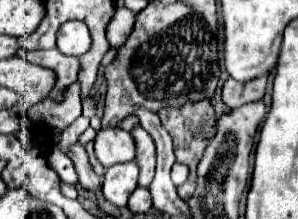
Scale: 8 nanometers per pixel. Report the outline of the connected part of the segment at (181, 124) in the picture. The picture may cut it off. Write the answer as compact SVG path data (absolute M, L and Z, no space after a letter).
M202 101L202 103L186 103L186 107L182 109L166 109L166 111L160 111L158 113L160 121L162 121L162 127L172 135L174 139L174 153L176 153L176 161L178 163L186 163L188 169L190 169L190 175L188 179L178 187L178 195L186 201L190 199L190 195L194 193L194 187L196 187L196 165L198 165L198 159L202 157L202 151L206 149L206 139L210 139L210 131L214 131L214 107L210 101Z

